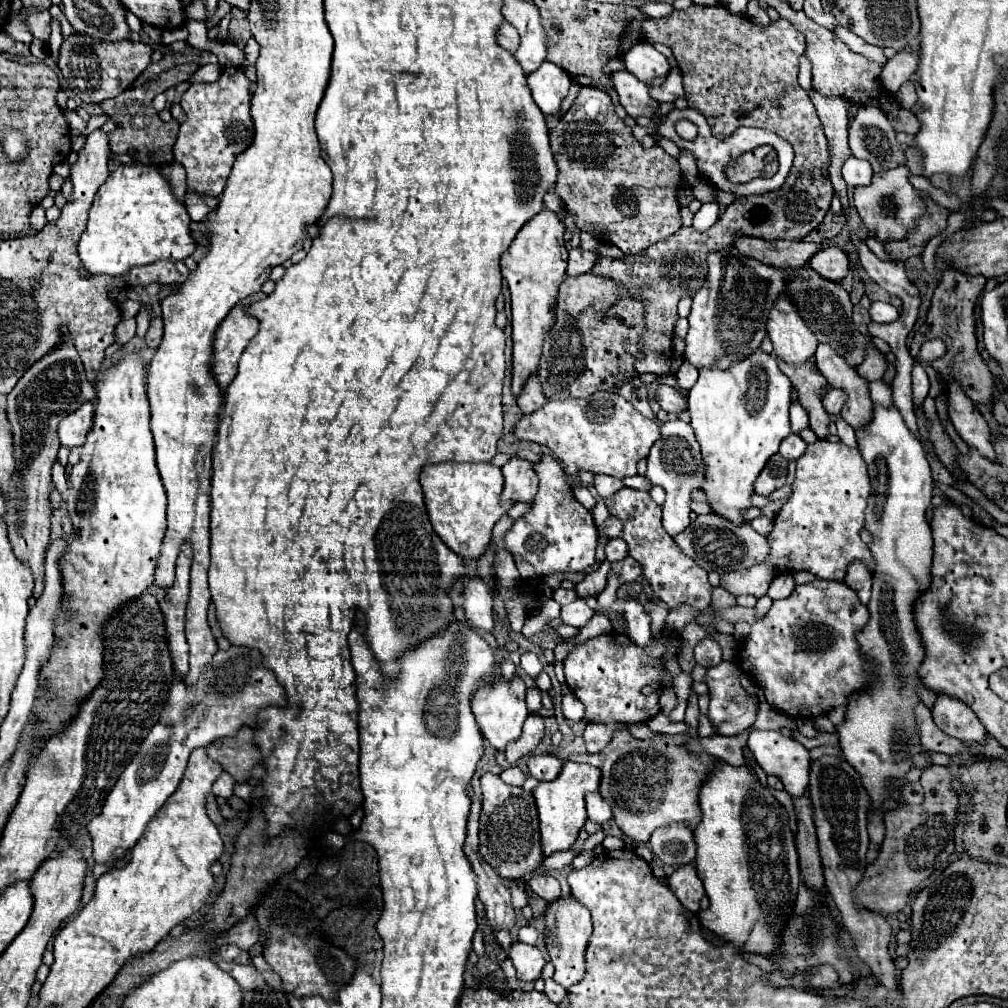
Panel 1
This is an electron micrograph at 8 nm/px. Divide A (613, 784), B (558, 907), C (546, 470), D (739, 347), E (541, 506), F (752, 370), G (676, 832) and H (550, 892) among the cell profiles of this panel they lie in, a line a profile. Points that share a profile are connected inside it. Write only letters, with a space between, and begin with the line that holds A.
A
B
C E
D
F
G
H

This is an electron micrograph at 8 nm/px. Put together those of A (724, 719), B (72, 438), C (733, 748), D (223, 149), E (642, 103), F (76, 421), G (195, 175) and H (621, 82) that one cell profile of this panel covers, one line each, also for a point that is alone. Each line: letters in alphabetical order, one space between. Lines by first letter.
A
B F
C
D G
E H

